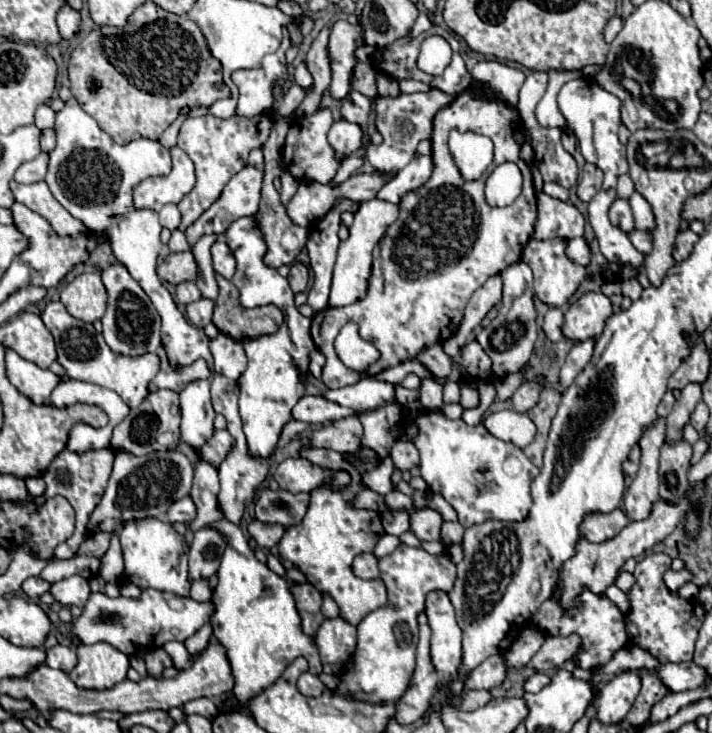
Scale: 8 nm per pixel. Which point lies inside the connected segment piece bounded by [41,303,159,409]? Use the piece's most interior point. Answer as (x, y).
(81, 350)

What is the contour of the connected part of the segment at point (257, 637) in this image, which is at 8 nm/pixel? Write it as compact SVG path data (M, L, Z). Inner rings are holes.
M199 457L199 461L195 463L195 479L189 493L197 507L197 517L189 523L189 527L191 531L197 531L203 525L211 525L217 527L227 539L227 549L217 571L219 585L213 589L215 613L211 615L211 625L217 641L227 647L227 657L235 675L233 695L221 707L221 711L229 711L233 703L245 703L247 699L261 693L265 687L273 685L295 657L305 657L313 675L321 673L321 659L315 639L305 635L301 629L301 617L297 613L293 593L289 593L291 583L287 581L287 577L279 577L265 563L257 561L241 529L229 523L219 511L217 493L217 469L213 469L205 459Z

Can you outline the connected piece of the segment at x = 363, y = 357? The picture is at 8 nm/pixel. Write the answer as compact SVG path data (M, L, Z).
M349 323L341 329L341 333L335 339L335 351L339 359L353 371L363 371L371 363L371 354L378 352L376 347L371 343L361 339L357 333L357 325Z

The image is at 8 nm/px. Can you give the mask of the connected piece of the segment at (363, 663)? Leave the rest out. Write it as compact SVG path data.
M399 545L391 555L379 559L381 579L387 587L389 601L385 607L369 613L357 625L357 651L353 655L351 671L343 673L337 693L351 695L357 701L397 701L409 687L409 679L415 669L415 649L419 641L419 613L425 611L427 591L451 591L457 565L447 553L429 555L423 549Z

